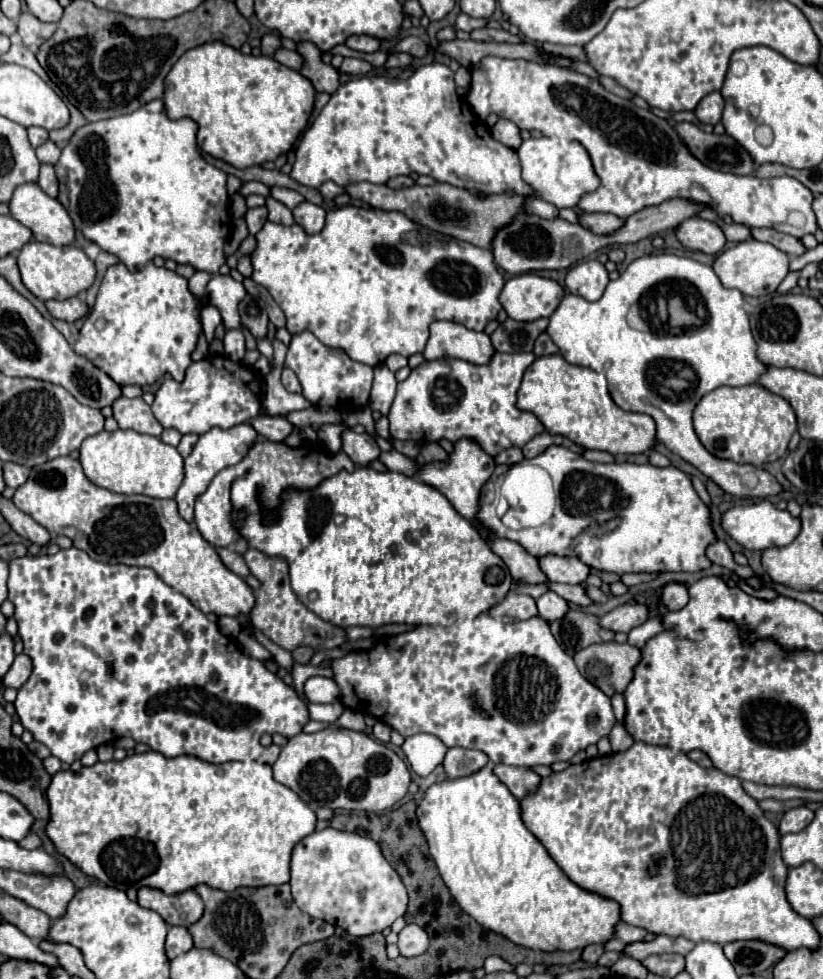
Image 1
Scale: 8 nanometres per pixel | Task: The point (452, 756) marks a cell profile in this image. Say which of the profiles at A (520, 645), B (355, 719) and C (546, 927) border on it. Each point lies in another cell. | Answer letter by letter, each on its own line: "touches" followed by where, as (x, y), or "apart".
A: touches (472, 748)
B: apart
C: touches (468, 775)

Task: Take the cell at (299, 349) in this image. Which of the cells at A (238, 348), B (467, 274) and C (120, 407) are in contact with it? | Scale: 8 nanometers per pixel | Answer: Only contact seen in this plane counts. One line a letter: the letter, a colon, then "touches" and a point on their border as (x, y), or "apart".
A: apart
B: touches (333, 347)
C: apart

